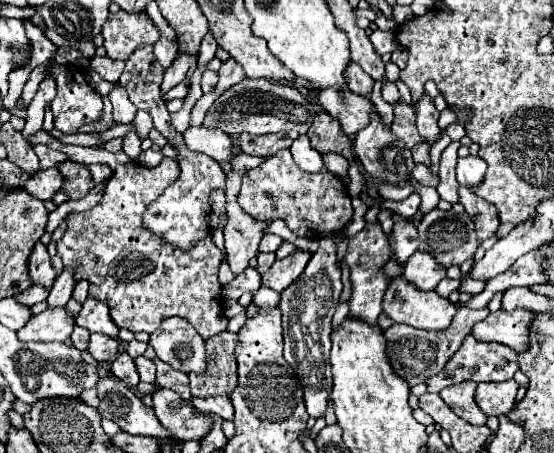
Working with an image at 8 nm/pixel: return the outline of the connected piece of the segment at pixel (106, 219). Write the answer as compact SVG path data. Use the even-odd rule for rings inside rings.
M163 157L163 161L157 167L143 167L139 163L127 163L119 165L103 193L103 199L99 205L95 205L91 211L83 213L71 213L67 217L67 229L65 235L57 241L57 255L71 267L75 269L75 279L87 279L89 281L89 297L103 301L109 305L111 319L119 329L129 329L133 333L137 331L147 331L153 333L165 317L183 317L187 319L197 333L207 339L211 335L217 335L225 331L227 327L227 317L223 313L223 303L219 307L219 299L223 301L221 295L221 285L217 281L217 267L221 263L221 251L219 247L211 241L199 241L193 251L181 251L169 243L159 241L157 235L151 235L143 225L141 225L141 215L145 207L155 201L167 185L171 185L179 177L179 165L171 157Z

